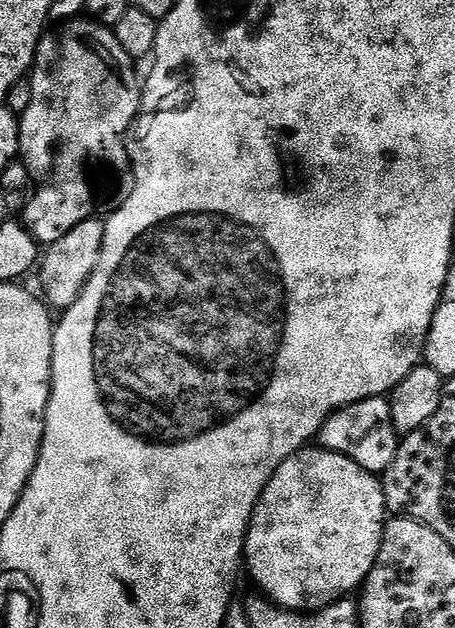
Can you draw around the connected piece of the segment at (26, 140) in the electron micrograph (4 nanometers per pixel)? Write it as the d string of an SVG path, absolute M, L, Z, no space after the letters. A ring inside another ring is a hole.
M76 20L60 25L52 34L51 31L44 33L43 39L39 41L39 47L35 50L35 64L29 71L31 83L29 108L25 108L25 112L19 119L19 153L21 160L29 168L33 183L31 197L28 198L26 206L21 211L21 221L27 227L27 231L34 236L36 242L50 244L61 240L61 236L65 236L65 232L73 232L73 228L77 228L77 224L102 215L103 209L106 211L108 208L114 207L128 193L133 182L133 175L131 158L127 155L127 131L130 130L135 118L139 115L141 101L141 78L135 75L135 66L136 63L127 55L125 48L121 48L121 44L117 44L114 29L98 26L96 22L90 20Z

